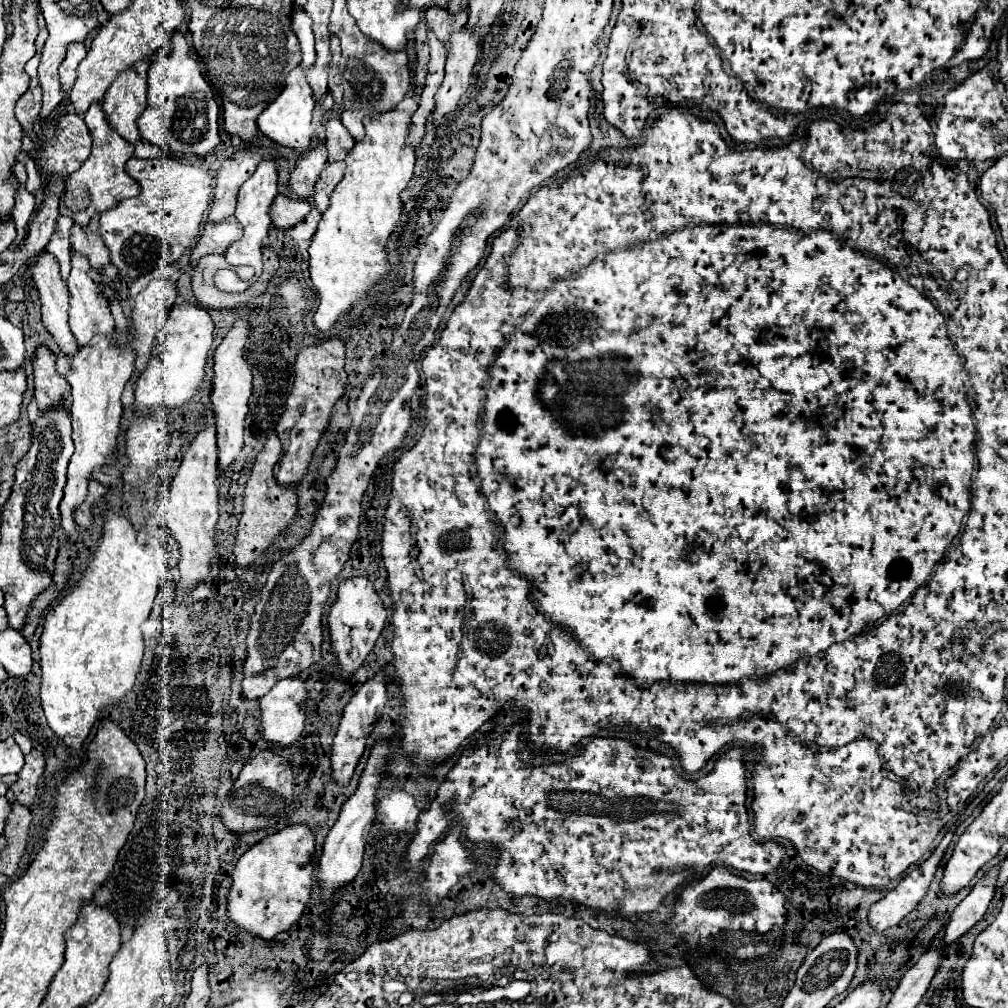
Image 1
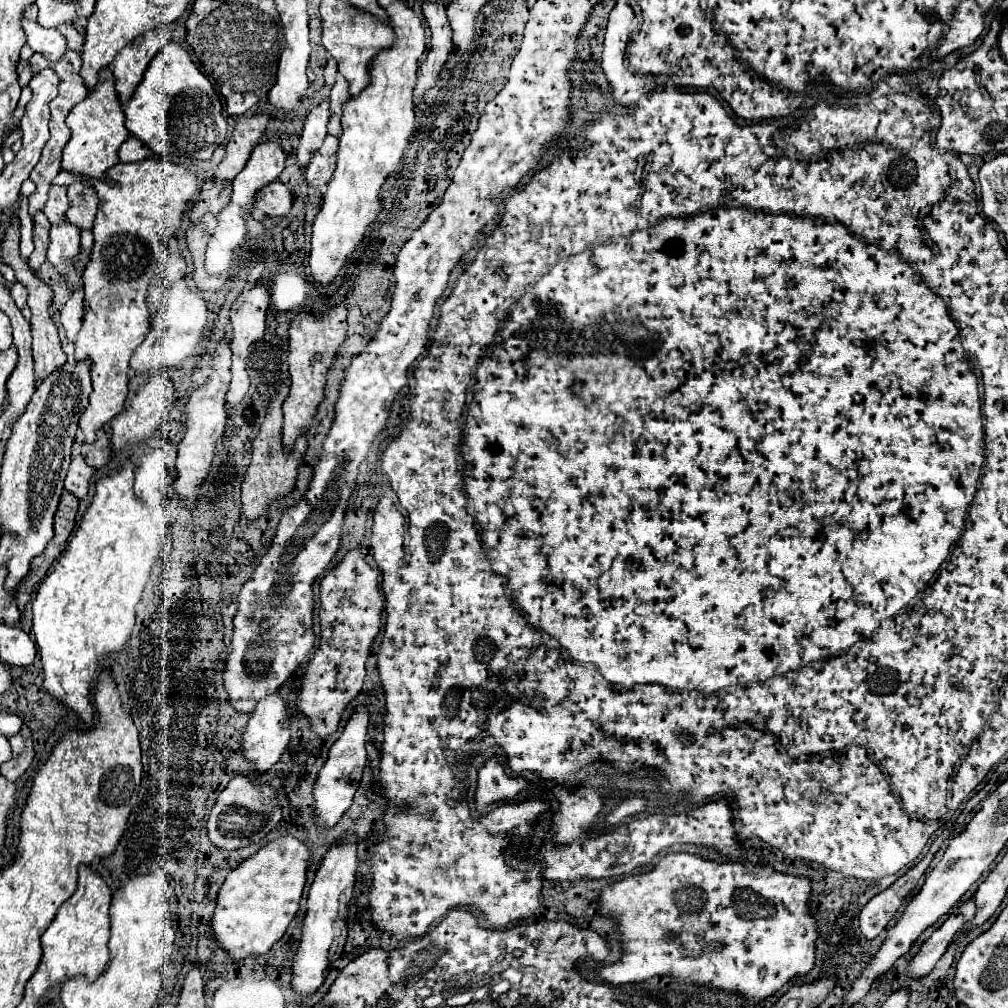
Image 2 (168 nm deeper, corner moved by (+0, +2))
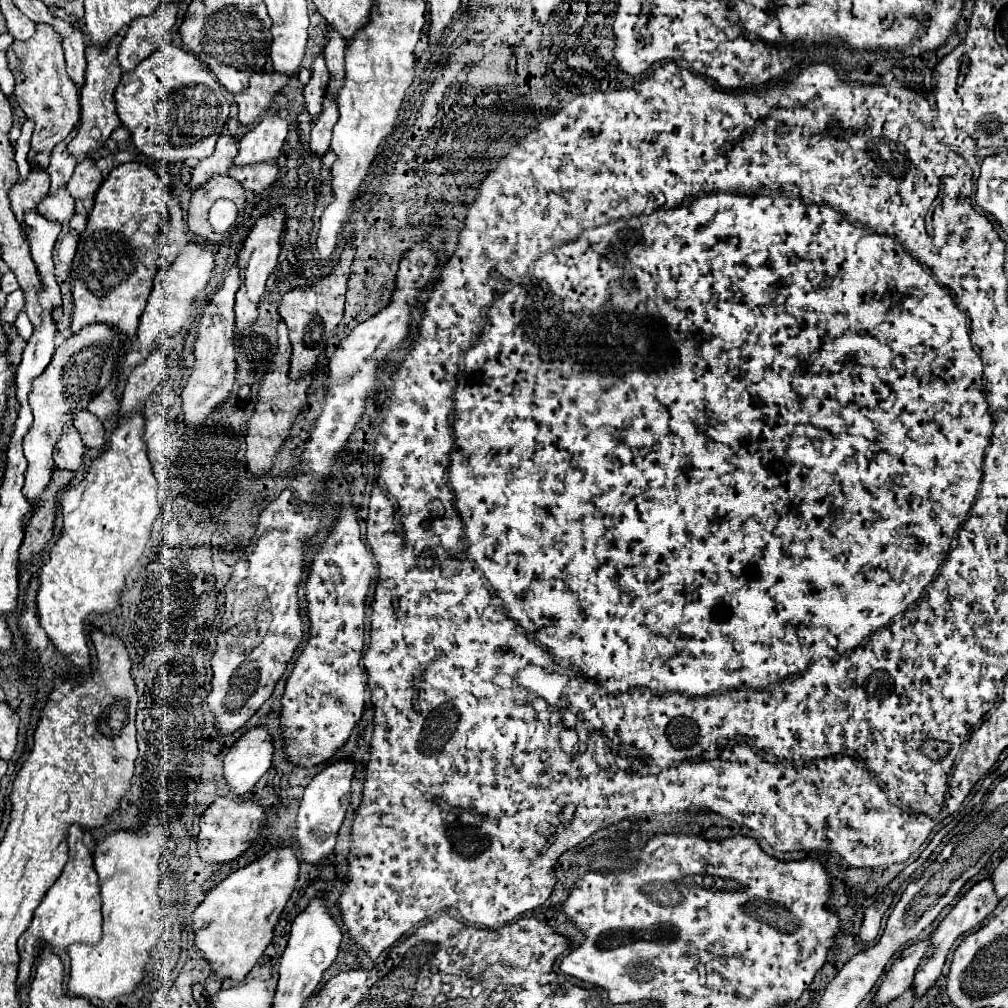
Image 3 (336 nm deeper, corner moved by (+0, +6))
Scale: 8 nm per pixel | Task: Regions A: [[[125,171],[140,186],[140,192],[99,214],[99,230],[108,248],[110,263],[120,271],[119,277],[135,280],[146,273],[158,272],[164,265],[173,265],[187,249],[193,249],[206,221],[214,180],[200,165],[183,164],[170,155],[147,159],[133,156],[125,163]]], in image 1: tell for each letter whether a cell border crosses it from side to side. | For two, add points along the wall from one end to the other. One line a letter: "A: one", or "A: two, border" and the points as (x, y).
A: one

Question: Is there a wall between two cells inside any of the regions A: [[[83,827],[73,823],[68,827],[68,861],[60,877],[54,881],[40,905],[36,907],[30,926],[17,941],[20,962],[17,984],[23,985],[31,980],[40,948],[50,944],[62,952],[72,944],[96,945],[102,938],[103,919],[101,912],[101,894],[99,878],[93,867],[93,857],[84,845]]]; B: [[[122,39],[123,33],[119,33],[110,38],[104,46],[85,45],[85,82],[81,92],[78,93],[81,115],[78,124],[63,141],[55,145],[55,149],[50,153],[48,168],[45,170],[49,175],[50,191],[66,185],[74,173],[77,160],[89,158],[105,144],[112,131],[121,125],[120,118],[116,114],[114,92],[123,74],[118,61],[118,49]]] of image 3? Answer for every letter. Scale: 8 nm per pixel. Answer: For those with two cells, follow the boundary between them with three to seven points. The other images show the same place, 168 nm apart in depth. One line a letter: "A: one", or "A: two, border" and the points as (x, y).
A: one
B: two, border (78, 123), (76, 133), (67, 146), (68, 150), (78, 158)

